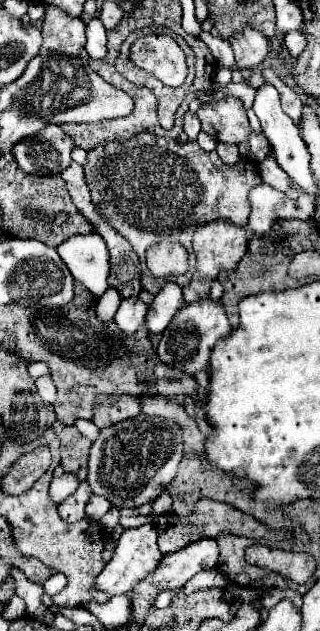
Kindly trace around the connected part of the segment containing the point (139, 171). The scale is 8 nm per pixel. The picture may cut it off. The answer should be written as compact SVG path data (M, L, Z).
M142 132L126 142L104 142L90 148L86 152L84 178L100 214L134 246L142 264L140 284L152 294L162 282L146 268L144 252L156 242L156 232L178 232L180 242L190 244L198 224L216 218L246 226L250 216L248 192L262 182L252 162L240 160L236 166L226 166L216 152L204 152L194 140L182 144L152 132Z

